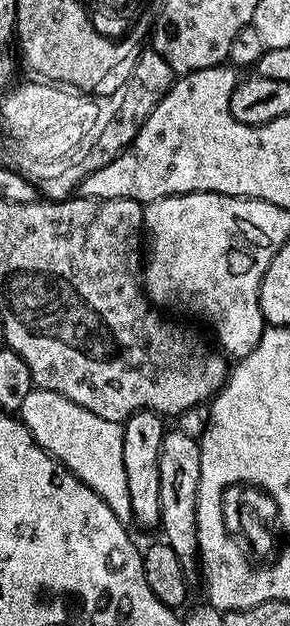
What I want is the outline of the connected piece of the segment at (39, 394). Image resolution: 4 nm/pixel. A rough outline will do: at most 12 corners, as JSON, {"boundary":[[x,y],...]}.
{"boundary":[[35,387],[17,415],[131,519],[123,423]]}

